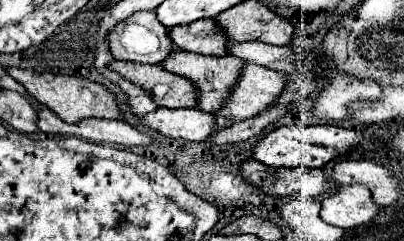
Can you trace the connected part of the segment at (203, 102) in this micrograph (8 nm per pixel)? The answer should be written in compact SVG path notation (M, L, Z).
M174 50L168 54L168 58L160 64L166 72L178 74L182 78L188 78L196 88L196 108L202 112L214 112L224 104L224 98L228 98L228 90L240 76L240 70L244 62L232 56L202 56L202 54L188 54L184 50Z

